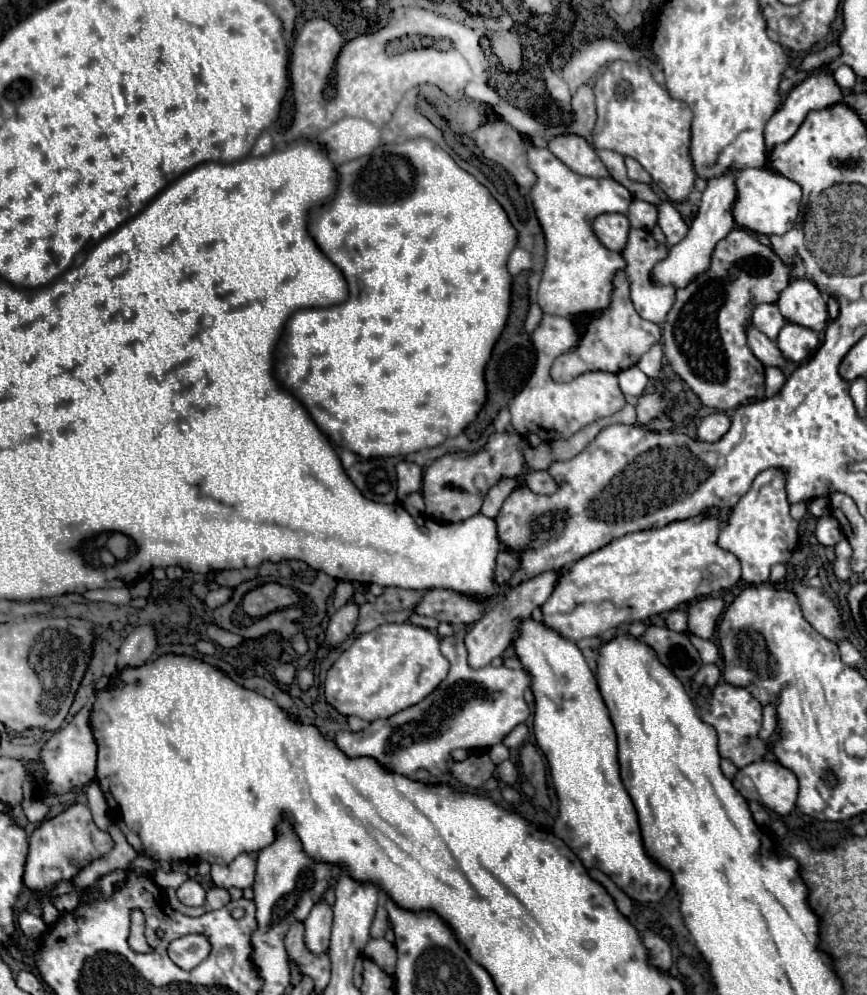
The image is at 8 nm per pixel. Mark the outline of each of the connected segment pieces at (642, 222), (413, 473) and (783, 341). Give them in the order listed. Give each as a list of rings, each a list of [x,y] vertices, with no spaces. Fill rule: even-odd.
[[[634,200],[630,204],[630,210],[626,214],[632,222],[634,228],[646,228],[646,230],[652,230],[654,224],[656,224],[656,216],[658,216],[658,206],[650,204],[650,202],[644,202],[644,200]]]
[[[400,462],[396,466],[398,470],[398,500],[404,500],[406,496],[414,494],[422,486],[422,470],[414,462]]]
[[[786,322],[786,326],[780,330],[778,334],[778,348],[782,350],[784,358],[792,360],[792,362],[802,362],[806,358],[810,358],[818,346],[820,346],[820,336],[818,332],[794,324],[794,322]]]

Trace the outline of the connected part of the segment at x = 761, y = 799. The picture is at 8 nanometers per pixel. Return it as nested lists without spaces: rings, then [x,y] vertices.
[[[768,760],[742,768],[732,784],[746,800],[756,800],[778,816],[788,816],[798,796],[796,776],[788,768]]]

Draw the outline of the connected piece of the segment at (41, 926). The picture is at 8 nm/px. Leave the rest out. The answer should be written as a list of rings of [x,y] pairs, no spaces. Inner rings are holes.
[[[26,910],[20,912],[18,926],[20,926],[22,934],[28,936],[28,938],[32,938],[32,940],[36,940],[46,930],[46,922],[42,920],[42,916],[34,916],[34,914],[26,912]]]

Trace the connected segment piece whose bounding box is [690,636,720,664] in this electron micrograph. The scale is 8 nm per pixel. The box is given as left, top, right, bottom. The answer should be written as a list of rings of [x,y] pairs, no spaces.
[[[690,636],[690,638],[694,640],[694,646],[698,648],[704,664],[714,664],[714,662],[720,660],[720,652],[718,652],[716,644],[712,644],[710,640],[702,640],[702,638],[698,638],[698,636]]]

